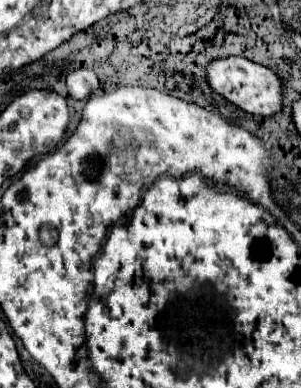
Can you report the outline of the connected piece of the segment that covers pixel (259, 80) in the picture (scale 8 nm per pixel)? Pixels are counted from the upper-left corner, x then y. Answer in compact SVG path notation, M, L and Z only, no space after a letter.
M228 57L228 59L212 61L208 65L208 81L216 93L224 95L228 101L238 105L246 113L268 117L268 115L282 111L284 85L282 85L280 77L272 69L268 69L260 63L254 63L246 57Z

